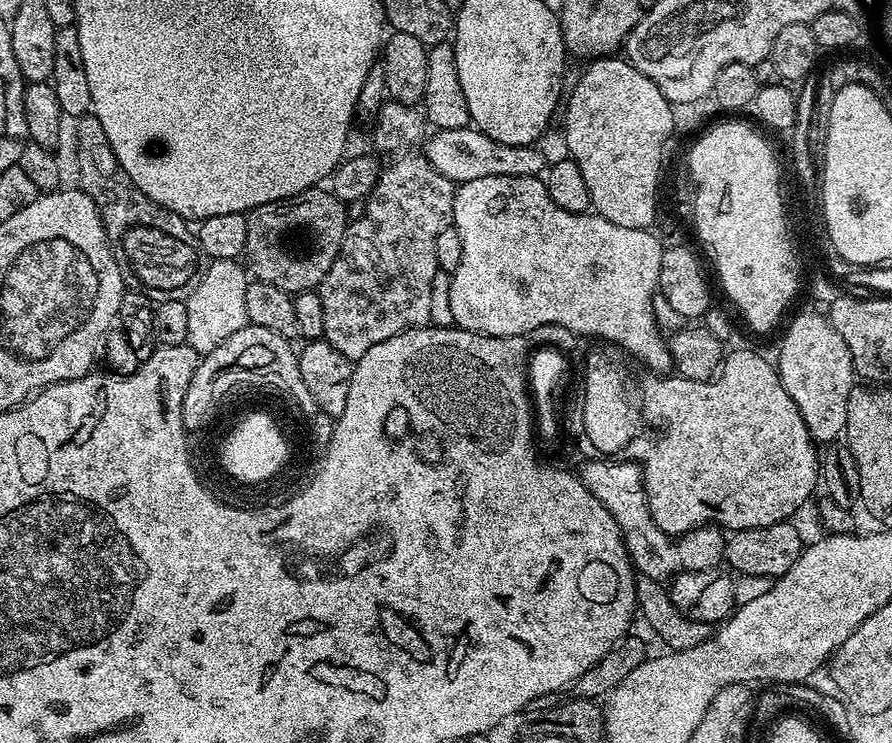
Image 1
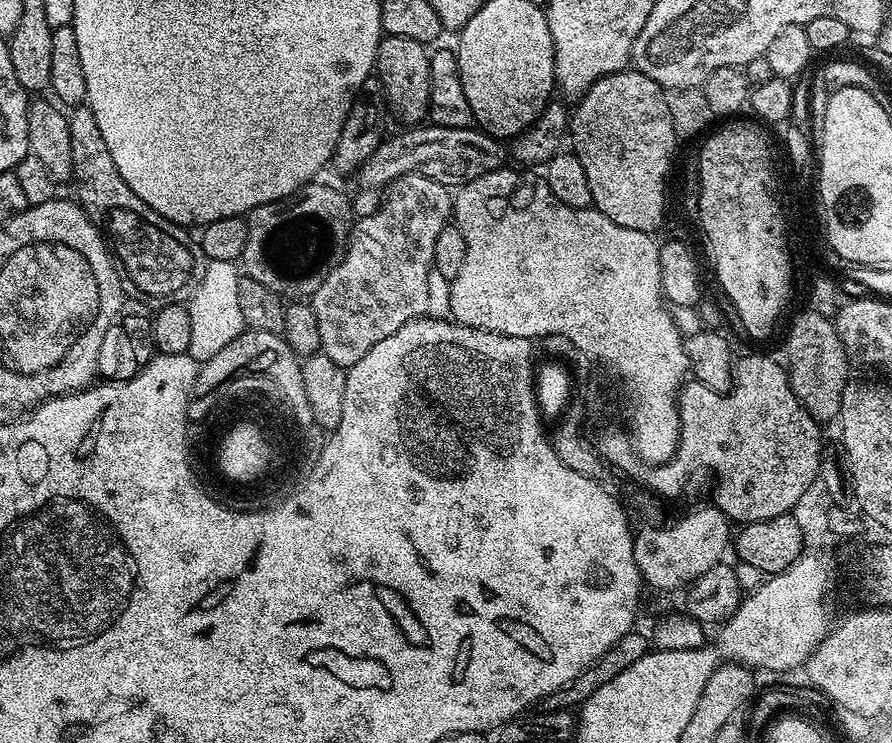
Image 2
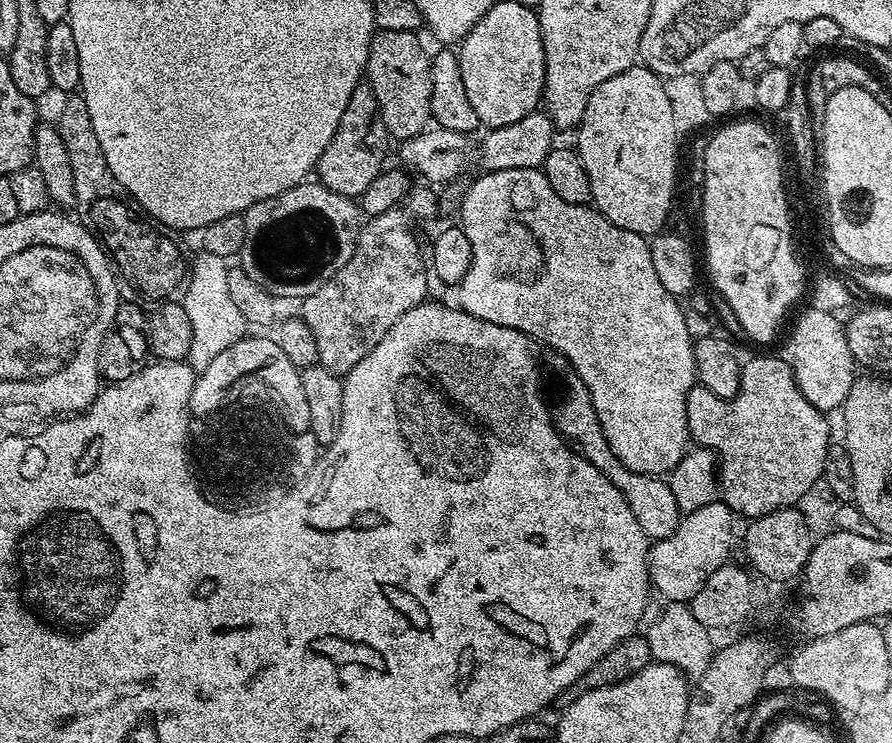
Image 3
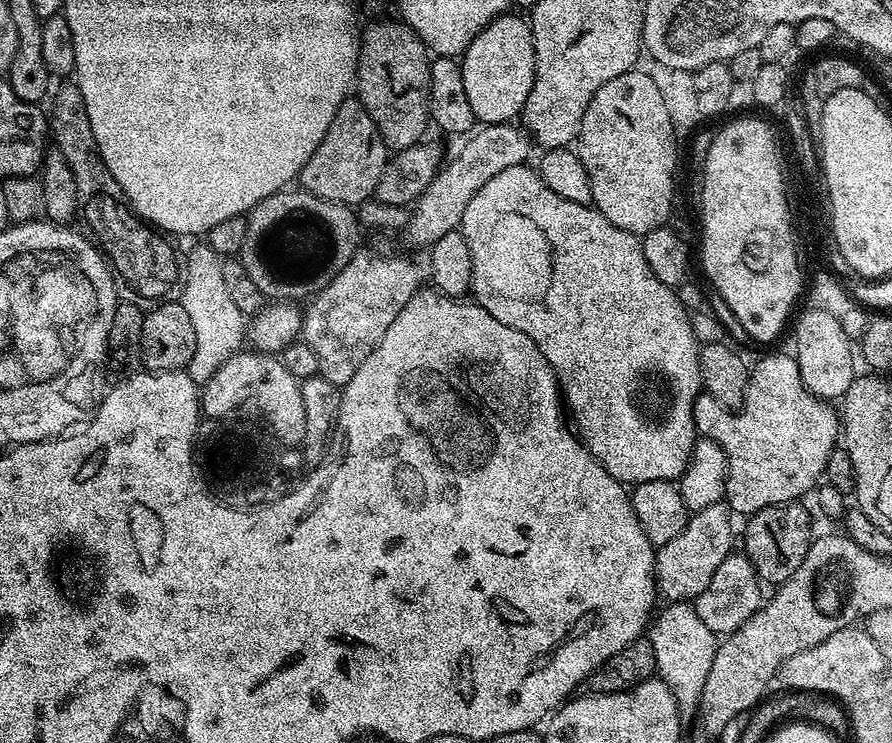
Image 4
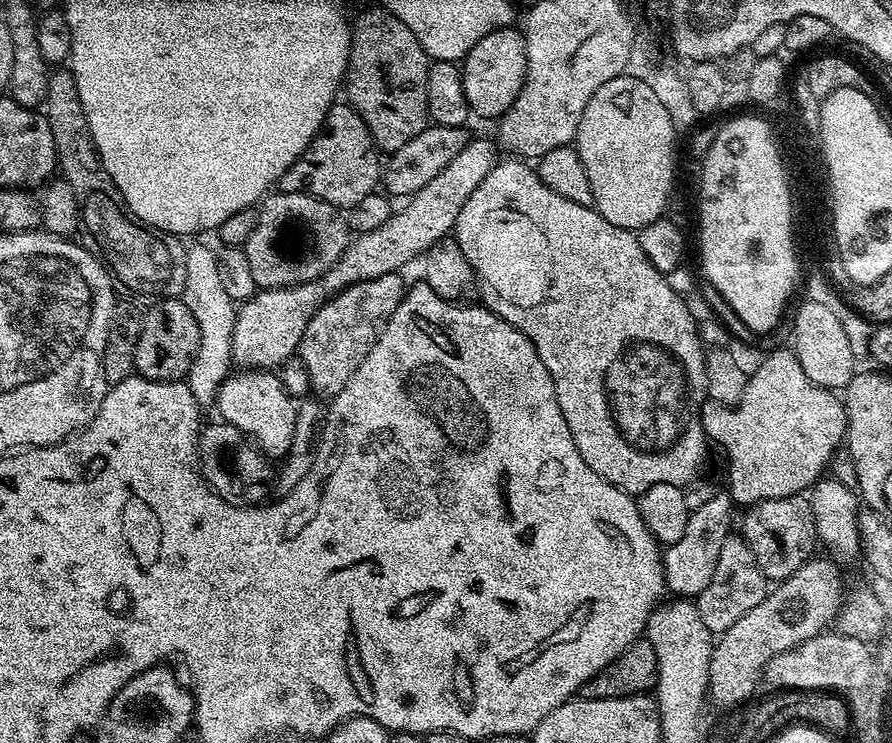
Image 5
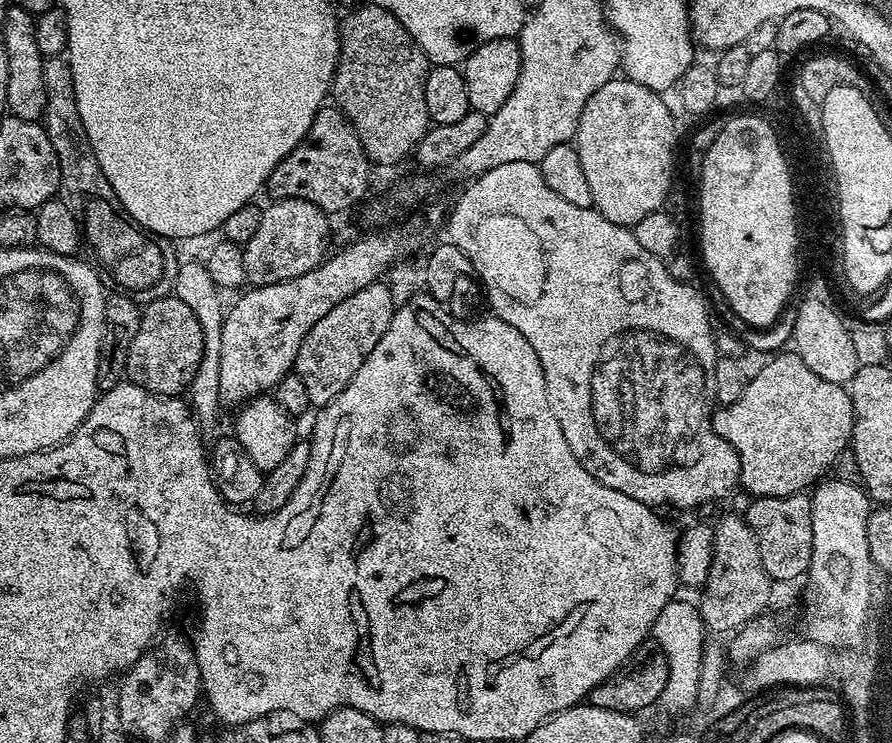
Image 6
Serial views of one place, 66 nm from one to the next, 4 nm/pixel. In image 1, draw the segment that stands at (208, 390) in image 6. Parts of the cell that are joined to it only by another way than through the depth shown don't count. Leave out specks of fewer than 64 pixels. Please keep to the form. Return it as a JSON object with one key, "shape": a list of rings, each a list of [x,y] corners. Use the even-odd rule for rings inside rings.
{"shape":[[[214,260],[200,274],[198,286],[184,301],[186,306],[186,334],[188,345],[198,354],[222,346],[230,334],[238,334],[249,324],[246,314],[246,290],[249,273],[240,260]],[[245,272],[245,273],[244,273]]]}

